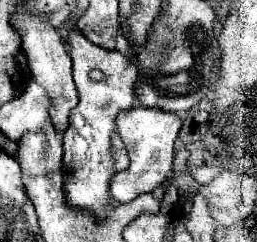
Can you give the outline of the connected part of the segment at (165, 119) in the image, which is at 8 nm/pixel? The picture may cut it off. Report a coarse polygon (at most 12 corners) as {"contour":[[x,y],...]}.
{"contour":[[130,109],[118,133],[130,167],[110,195],[128,203],[172,175],[176,113]]}

